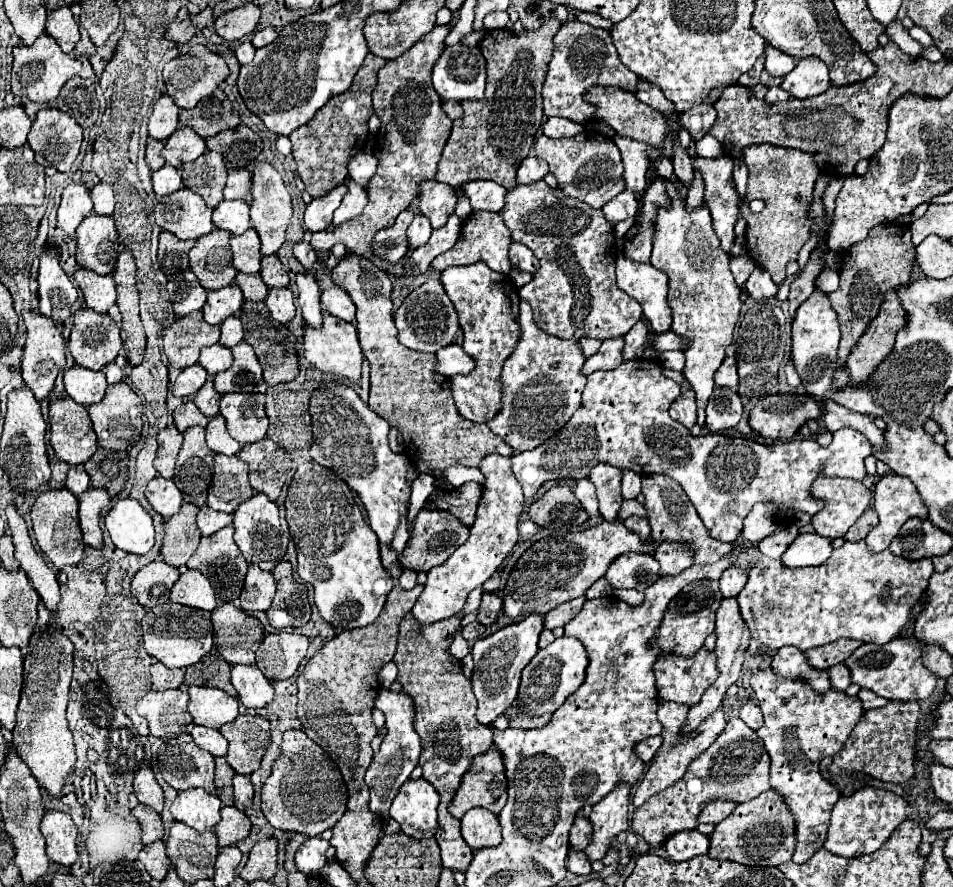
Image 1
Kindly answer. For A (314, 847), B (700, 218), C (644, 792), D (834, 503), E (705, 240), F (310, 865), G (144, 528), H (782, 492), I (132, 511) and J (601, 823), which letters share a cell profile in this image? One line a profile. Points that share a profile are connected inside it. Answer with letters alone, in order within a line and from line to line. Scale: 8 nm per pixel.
A F
B E
C
D
G I
H
J

